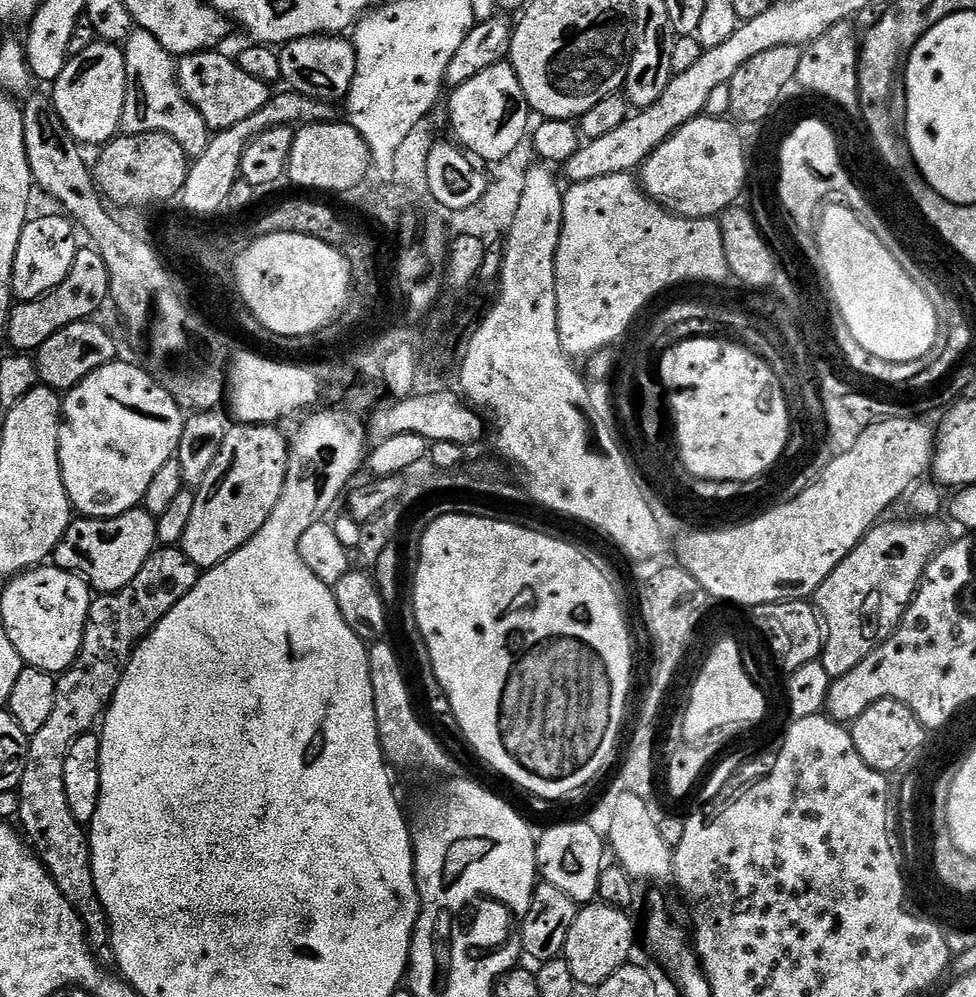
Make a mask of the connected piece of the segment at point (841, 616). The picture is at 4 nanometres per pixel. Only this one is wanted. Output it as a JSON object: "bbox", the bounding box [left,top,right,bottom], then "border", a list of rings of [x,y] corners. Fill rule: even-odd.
{"bbox":[814,518,945,677],"border":[[[920,518],[915,522],[877,523],[816,592],[814,607],[820,613],[825,634],[819,662],[830,677],[850,674],[858,662],[895,632],[924,579],[926,566],[945,543],[939,519]]]}

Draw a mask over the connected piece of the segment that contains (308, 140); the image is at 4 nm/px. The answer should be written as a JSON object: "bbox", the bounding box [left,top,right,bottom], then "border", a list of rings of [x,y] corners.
{"bbox":[286,123,372,194],"border":[[[349,123],[305,124],[297,127],[295,133],[286,173],[289,181],[292,179],[300,188],[317,188],[320,192],[342,194],[351,193],[365,183],[372,155],[358,130]]]}

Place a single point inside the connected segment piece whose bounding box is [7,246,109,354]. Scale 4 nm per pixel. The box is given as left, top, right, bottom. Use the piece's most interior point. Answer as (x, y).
(82, 293)

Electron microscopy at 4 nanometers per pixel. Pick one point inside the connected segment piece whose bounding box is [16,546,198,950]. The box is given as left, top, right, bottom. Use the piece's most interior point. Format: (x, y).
(117, 621)

